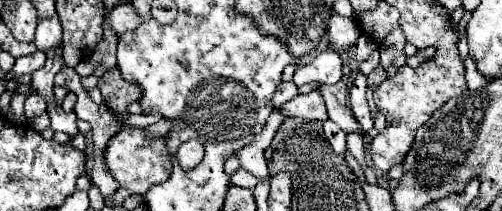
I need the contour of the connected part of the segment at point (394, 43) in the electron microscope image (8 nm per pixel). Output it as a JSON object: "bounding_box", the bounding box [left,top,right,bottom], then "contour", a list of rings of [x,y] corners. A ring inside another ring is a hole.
{"bounding_box":[380,28,406,70],"contour":[[[400,28],[392,30],[392,34],[388,34],[388,38],[384,38],[384,42],[380,42],[380,56],[382,56],[380,64],[384,70],[388,70],[390,66],[400,68],[406,64],[404,46],[406,46],[406,38]]]}

